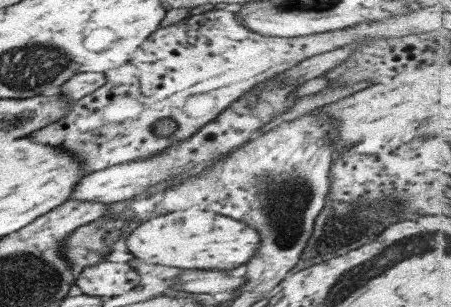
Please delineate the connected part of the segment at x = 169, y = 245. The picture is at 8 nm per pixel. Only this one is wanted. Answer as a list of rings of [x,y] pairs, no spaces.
[[[174,211],[138,225],[126,237],[126,249],[136,259],[178,269],[234,269],[246,263],[258,245],[258,233],[248,225],[206,211]]]

